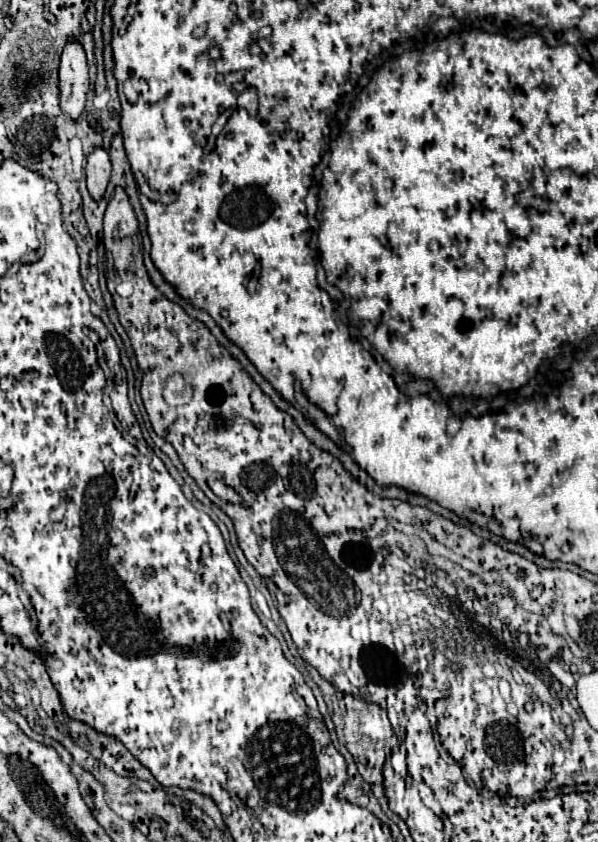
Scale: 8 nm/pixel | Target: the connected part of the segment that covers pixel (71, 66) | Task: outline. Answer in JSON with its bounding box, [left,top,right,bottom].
[59,41,89,119]

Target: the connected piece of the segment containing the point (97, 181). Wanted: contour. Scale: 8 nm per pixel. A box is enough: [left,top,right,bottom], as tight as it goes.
[87,147,111,199]

